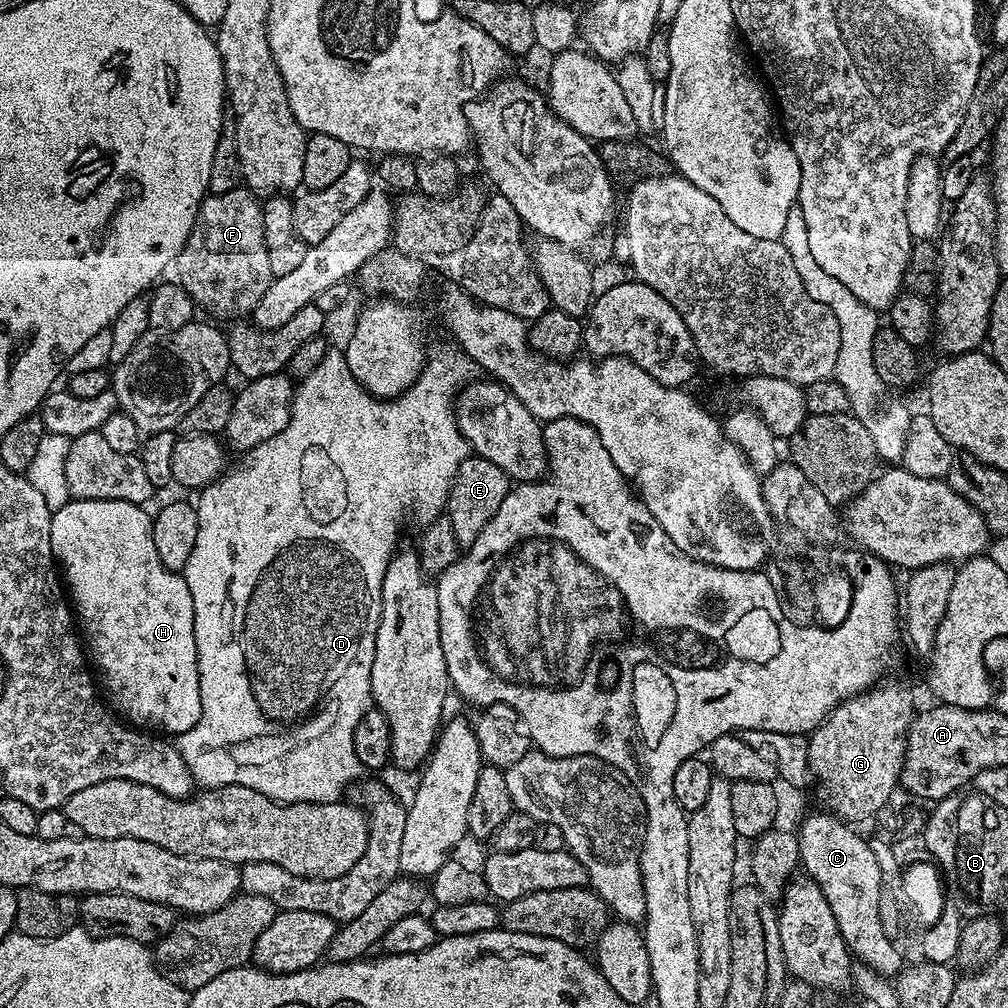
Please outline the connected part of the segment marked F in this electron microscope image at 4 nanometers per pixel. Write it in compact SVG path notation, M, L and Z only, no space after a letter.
M241 186L217 196L205 196L204 201L200 203L190 238L174 261L174 272L180 275L177 276L178 283L184 287L186 294L190 294L197 309L205 308L216 316L244 318L252 314L262 301L262 296L266 294L274 279L266 255L266 234L262 230L263 217L261 201L256 193L249 192L247 187Z

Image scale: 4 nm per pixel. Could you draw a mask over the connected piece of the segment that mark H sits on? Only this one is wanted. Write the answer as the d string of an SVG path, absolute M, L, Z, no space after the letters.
M69 499L52 514L50 546L55 563L62 569L62 580L87 655L93 665L100 667L100 676L112 695L111 703L120 707L119 715L129 716L124 718L148 730L176 728L181 733L190 730L202 714L194 642L194 598L190 598L183 575L162 566L152 537L152 516L144 511L141 505L130 502Z

